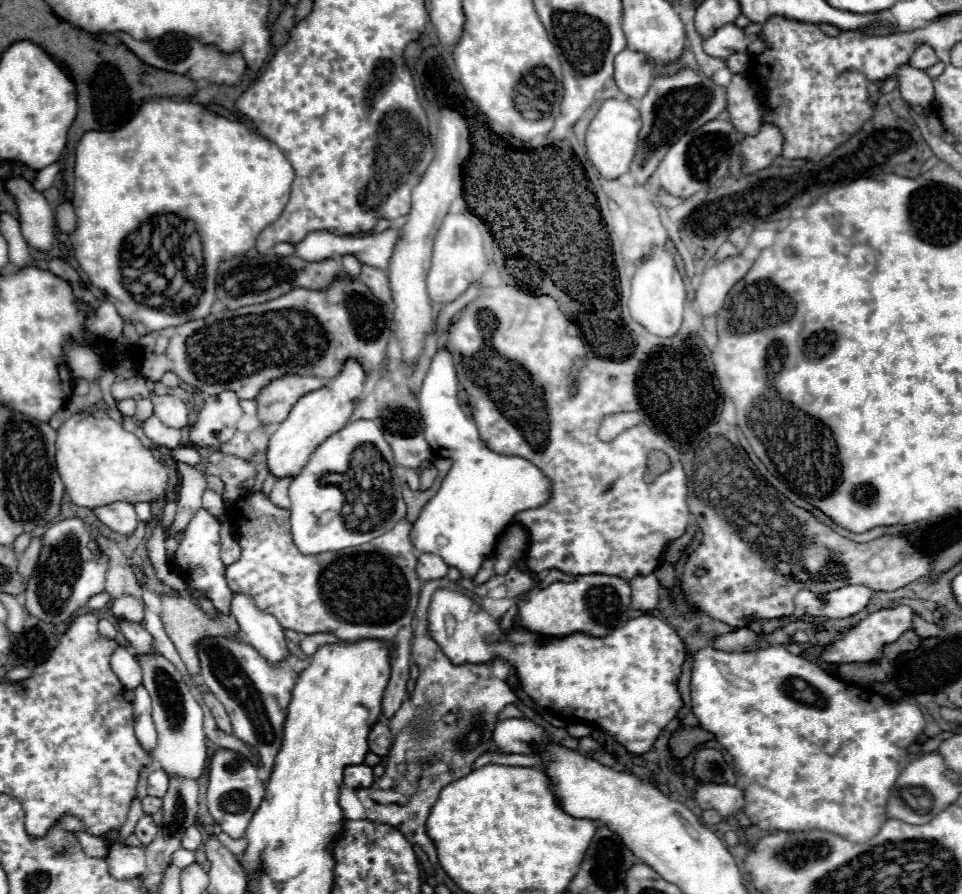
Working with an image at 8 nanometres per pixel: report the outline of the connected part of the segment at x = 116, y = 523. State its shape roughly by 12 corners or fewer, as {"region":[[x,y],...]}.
{"region":[[116,501],[92,511],[112,531],[130,535],[138,525],[134,505]]}

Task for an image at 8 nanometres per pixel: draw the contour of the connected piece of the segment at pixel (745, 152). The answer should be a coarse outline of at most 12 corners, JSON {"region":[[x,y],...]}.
{"region":[[762,125],[740,143],[742,173],[766,169],[782,153],[782,135]]}

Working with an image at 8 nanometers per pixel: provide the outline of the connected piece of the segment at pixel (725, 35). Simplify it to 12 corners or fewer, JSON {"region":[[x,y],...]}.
{"region":[[736,25],[704,39],[704,51],[718,59],[732,53],[762,53],[764,41]]}

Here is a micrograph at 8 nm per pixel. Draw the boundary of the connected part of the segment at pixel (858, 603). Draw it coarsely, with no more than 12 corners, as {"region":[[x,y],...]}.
{"region":[[846,585],[828,595],[800,591],[796,617],[844,619],[862,611],[872,589]]}

